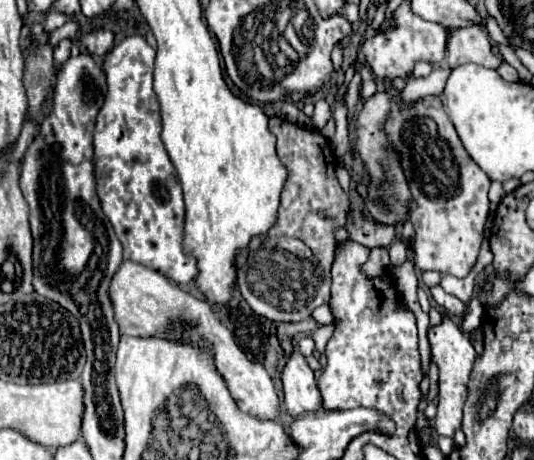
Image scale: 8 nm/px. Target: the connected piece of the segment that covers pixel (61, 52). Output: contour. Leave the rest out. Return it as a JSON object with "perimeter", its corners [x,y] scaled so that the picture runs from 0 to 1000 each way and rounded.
{"perimeter":[[[120,85],[120,89],[112,89],[112,93],[101,102],[101,141],[105,141],[105,150],[109,150],[112,137],[116,137],[120,128],[127,128],[127,124],[131,124],[131,89]]]}

